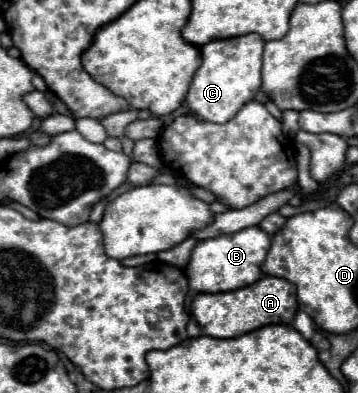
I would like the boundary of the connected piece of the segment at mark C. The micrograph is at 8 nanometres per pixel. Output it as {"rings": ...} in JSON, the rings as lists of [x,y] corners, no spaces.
{"rings":[[[244,34],[226,40],[212,40],[204,44],[202,50],[202,66],[196,70],[190,90],[186,94],[186,102],[190,110],[208,122],[228,122],[236,116],[236,112],[250,102],[260,90],[260,70],[262,70],[262,50],[264,40],[260,34]]]}

